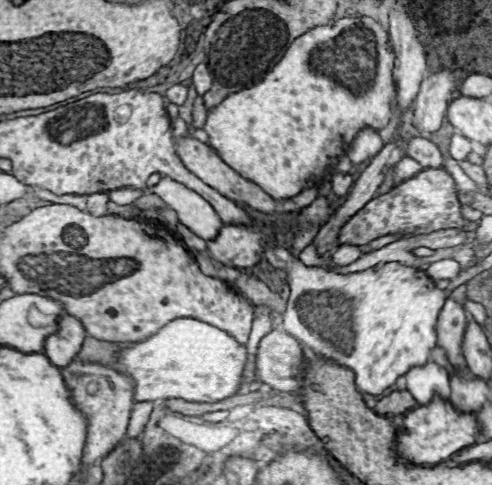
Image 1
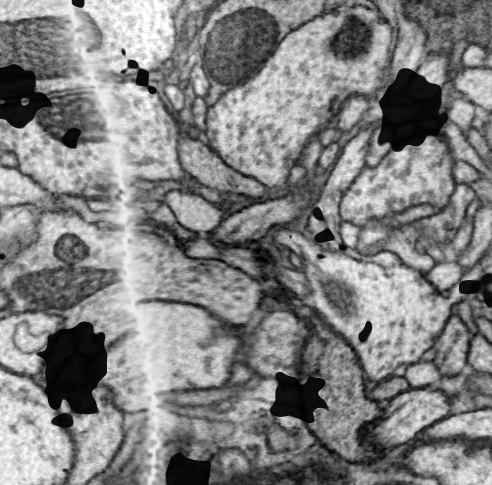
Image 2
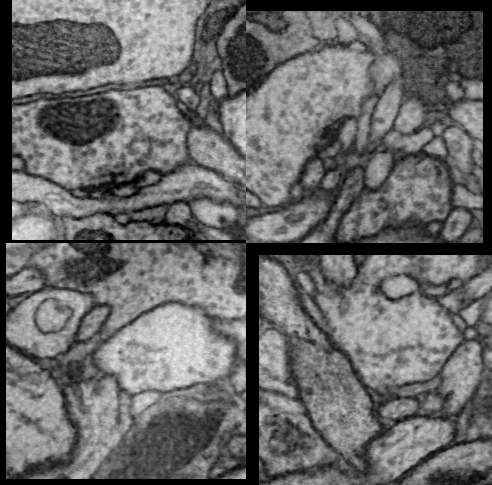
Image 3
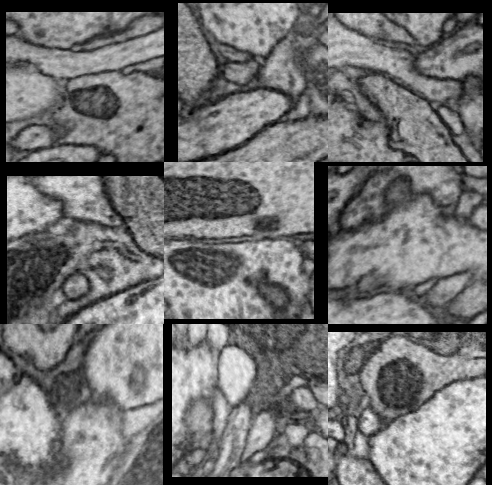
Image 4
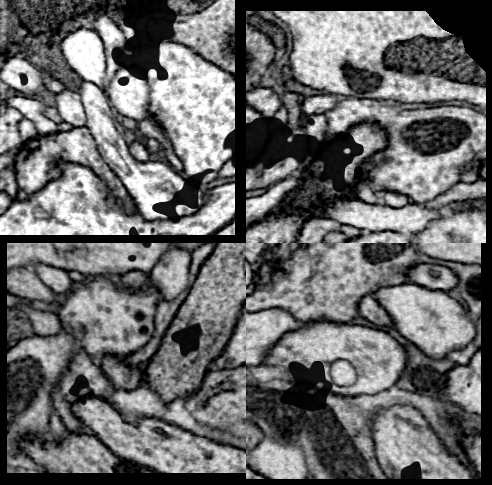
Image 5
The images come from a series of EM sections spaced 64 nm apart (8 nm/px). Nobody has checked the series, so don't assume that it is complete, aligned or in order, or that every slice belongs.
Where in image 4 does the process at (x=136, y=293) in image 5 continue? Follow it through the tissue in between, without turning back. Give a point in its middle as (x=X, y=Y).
(x=243, y=11)

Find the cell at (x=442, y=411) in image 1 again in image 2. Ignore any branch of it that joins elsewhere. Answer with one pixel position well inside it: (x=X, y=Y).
(x=409, y=414)

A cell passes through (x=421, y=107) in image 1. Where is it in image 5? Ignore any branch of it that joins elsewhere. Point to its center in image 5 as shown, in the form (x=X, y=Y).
(x=67, y=105)

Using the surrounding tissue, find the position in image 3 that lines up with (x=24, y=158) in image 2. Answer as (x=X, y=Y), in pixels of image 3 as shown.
(x=27, y=160)

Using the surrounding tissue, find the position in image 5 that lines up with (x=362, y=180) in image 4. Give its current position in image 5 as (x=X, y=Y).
(x=120, y=173)

